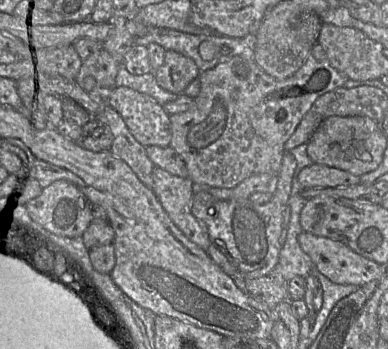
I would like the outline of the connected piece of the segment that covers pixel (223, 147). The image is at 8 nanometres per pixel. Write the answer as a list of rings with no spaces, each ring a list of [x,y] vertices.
[[[315,43],[303,66],[292,76],[277,79],[267,74],[255,61],[235,56],[221,62],[199,75],[200,92],[193,106],[186,112],[170,115],[172,139],[170,146],[184,160],[188,177],[197,186],[234,188],[255,174],[279,175],[285,151],[285,143],[296,130],[304,115],[316,99],[338,87],[343,87],[348,77],[335,69],[327,55]]]

